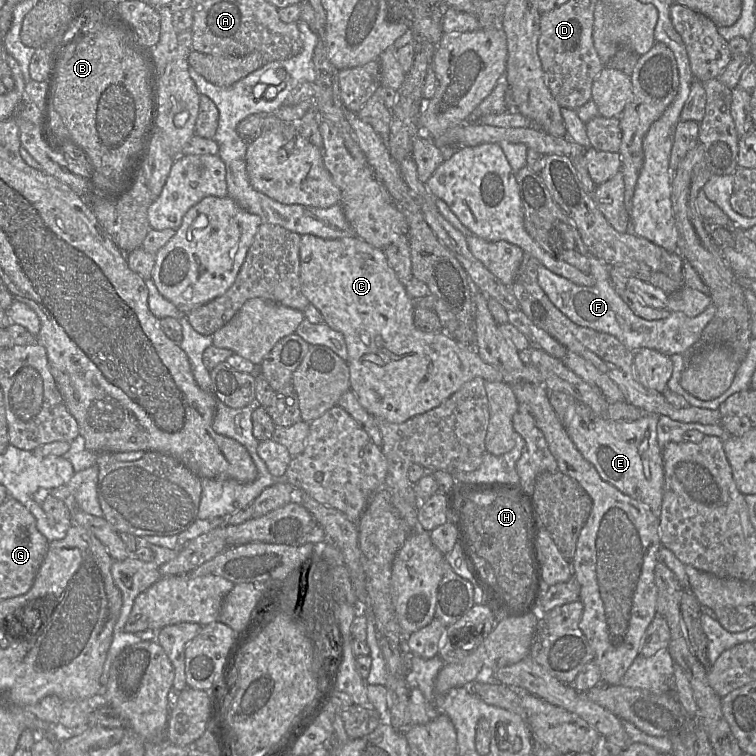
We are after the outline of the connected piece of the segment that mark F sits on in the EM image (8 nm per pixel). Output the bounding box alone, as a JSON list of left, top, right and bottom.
[537,253,718,408]

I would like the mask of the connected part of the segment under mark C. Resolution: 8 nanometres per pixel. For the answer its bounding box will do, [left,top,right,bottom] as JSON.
[300,234,543,423]

